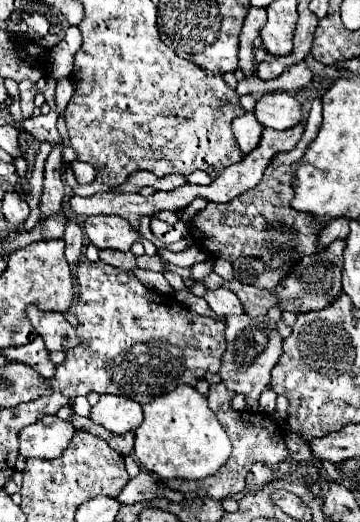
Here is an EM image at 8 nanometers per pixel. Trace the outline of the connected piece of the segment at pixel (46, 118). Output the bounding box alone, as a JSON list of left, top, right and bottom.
[24,105,60,143]

